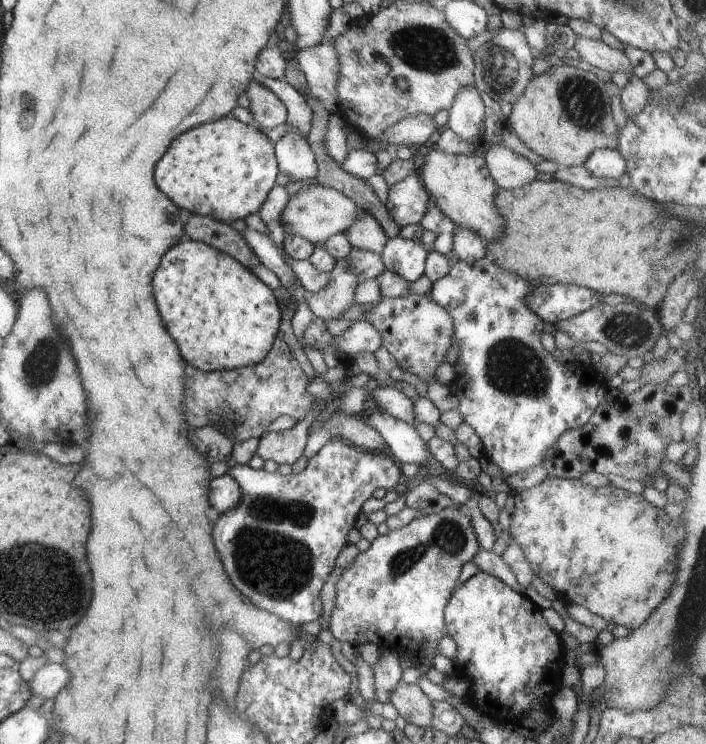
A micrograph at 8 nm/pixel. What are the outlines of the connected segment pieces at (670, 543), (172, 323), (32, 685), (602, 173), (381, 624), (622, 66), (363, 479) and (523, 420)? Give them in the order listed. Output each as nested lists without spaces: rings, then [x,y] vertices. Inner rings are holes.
[[[546,478],[544,482],[536,484],[534,488],[517,491],[515,497],[515,511],[511,516],[510,537],[520,546],[526,556],[526,562],[533,570],[534,576],[540,578],[556,591],[557,598],[562,600],[566,606],[572,604],[581,605],[594,614],[604,618],[607,623],[624,626],[628,630],[634,630],[642,626],[662,600],[670,594],[674,580],[676,580],[676,552],[680,554],[680,546],[686,540],[686,528],[680,519],[668,518],[664,509],[654,508],[650,502],[644,500],[640,494],[634,494],[627,490],[617,488],[615,485],[592,487],[584,484],[580,479]]]
[[[185,237],[170,248],[154,272],[152,288],[162,322],[176,342],[181,357],[198,370],[216,372],[247,366],[254,368],[266,358],[276,340],[281,310],[275,292],[248,268],[244,268],[240,261],[203,242]]]
[[[48,663],[34,673],[28,683],[32,696],[38,696],[45,701],[55,698],[56,694],[68,684],[70,672],[60,663]]]
[[[618,149],[594,150],[583,165],[596,178],[619,180],[620,176],[627,171],[627,162],[624,160],[622,154],[618,152]]]
[[[458,504],[446,507],[437,514],[419,514],[406,526],[391,530],[386,535],[378,535],[370,547],[359,553],[340,574],[336,584],[336,601],[330,614],[330,631],[336,639],[350,642],[354,647],[372,642],[378,645],[381,652],[397,652],[412,661],[421,656],[432,662],[434,656],[440,655],[438,642],[447,635],[444,610],[452,592],[459,587],[460,570],[466,562],[473,560],[480,549],[470,516]]]
[[[578,37],[574,48],[580,54],[581,60],[596,66],[596,68],[602,68],[610,74],[616,72],[628,73],[631,74],[630,79],[635,77],[634,68],[624,51],[610,48],[600,39],[590,40]]]
[[[334,439],[328,440],[298,474],[270,473],[240,463],[230,467],[228,474],[239,484],[242,496],[232,510],[223,512],[214,519],[216,524],[212,536],[232,584],[256,608],[297,627],[321,618],[320,589],[334,570],[340,550],[349,543],[348,532],[354,528],[358,515],[362,512],[362,504],[374,494],[374,490],[384,488],[391,491],[405,478],[401,462],[397,462],[391,454],[362,451],[352,443]]]
[[[486,253],[484,258],[476,260],[476,262],[466,262],[466,260],[455,260],[452,262],[451,268],[448,274],[433,282],[432,289],[428,293],[430,298],[440,304],[442,308],[446,309],[446,312],[450,314],[452,322],[454,324],[454,340],[453,344],[458,346],[460,350],[460,362],[464,362],[464,373],[457,375],[455,379],[449,385],[452,394],[458,399],[457,412],[462,415],[463,422],[466,426],[470,426],[474,432],[478,435],[482,443],[483,457],[494,462],[504,474],[508,476],[512,474],[520,474],[524,470],[530,470],[534,466],[542,465],[546,452],[555,446],[558,440],[570,430],[580,427],[581,424],[586,424],[591,416],[594,414],[594,408],[588,404],[588,402],[599,402],[600,404],[606,403],[606,395],[609,391],[613,390],[610,382],[604,382],[602,376],[596,374],[596,370],[592,364],[589,364],[585,359],[566,359],[560,354],[552,354],[544,349],[542,342],[540,342],[540,334],[542,334],[545,322],[542,318],[538,318],[526,304],[526,298],[538,288],[537,284],[514,274],[514,272],[508,272],[508,270],[502,270],[500,266],[494,264],[494,260],[490,258],[490,254]]]

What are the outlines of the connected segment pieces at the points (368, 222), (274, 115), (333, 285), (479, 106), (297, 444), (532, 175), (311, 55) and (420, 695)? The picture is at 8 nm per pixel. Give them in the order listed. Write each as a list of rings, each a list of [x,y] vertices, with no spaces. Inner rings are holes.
[[[360,208],[358,220],[352,226],[348,226],[348,230],[344,230],[344,234],[353,248],[378,254],[384,250],[389,239],[375,216],[364,208]]]
[[[253,79],[246,88],[246,96],[250,98],[248,109],[254,121],[264,130],[276,128],[287,120],[286,105],[262,82]]]
[[[346,257],[336,260],[336,266],[329,273],[330,279],[325,288],[305,295],[306,304],[317,316],[317,321],[340,320],[344,311],[356,303],[354,296],[358,278]]]
[[[476,83],[460,88],[460,92],[454,98],[454,104],[449,108],[449,113],[446,128],[456,132],[464,142],[481,147],[485,106]]]
[[[312,411],[291,429],[266,433],[262,438],[259,438],[256,454],[264,461],[274,460],[278,465],[294,464],[304,454],[309,429],[315,422]]]
[[[491,144],[480,151],[490,176],[501,188],[516,189],[536,180],[538,171],[530,160],[504,148]]]
[[[334,40],[296,52],[298,67],[304,72],[307,88],[330,115],[339,108],[337,84],[340,78],[340,62],[332,42]]]
[[[404,682],[398,684],[390,692],[390,702],[407,724],[414,724],[420,728],[433,728],[432,701],[418,685]]]

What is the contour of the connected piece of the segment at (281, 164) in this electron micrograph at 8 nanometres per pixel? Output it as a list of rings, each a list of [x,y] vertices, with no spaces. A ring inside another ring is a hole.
[[[288,123],[290,130],[274,143],[278,168],[294,182],[315,183],[318,164],[307,139],[303,139],[297,129]]]

